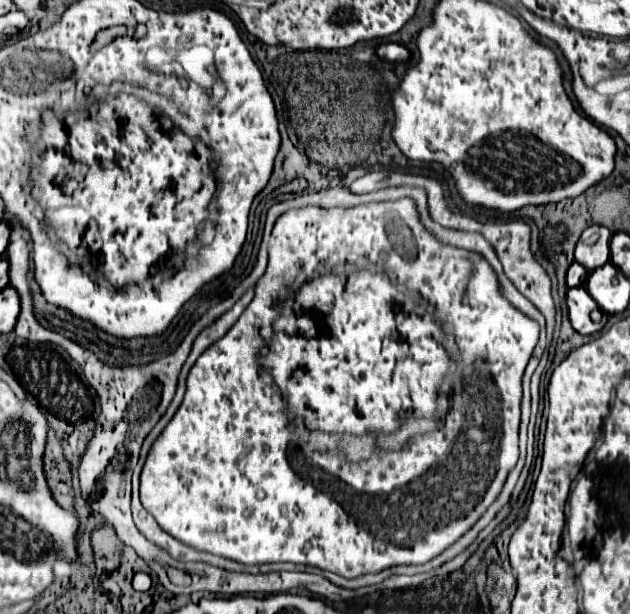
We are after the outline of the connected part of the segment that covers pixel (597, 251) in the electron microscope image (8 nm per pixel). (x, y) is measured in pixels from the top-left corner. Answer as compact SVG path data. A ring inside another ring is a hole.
M591 225L583 231L577 247L575 247L575 259L587 267L587 271L593 271L605 261L609 261L609 241L611 231L603 225Z

